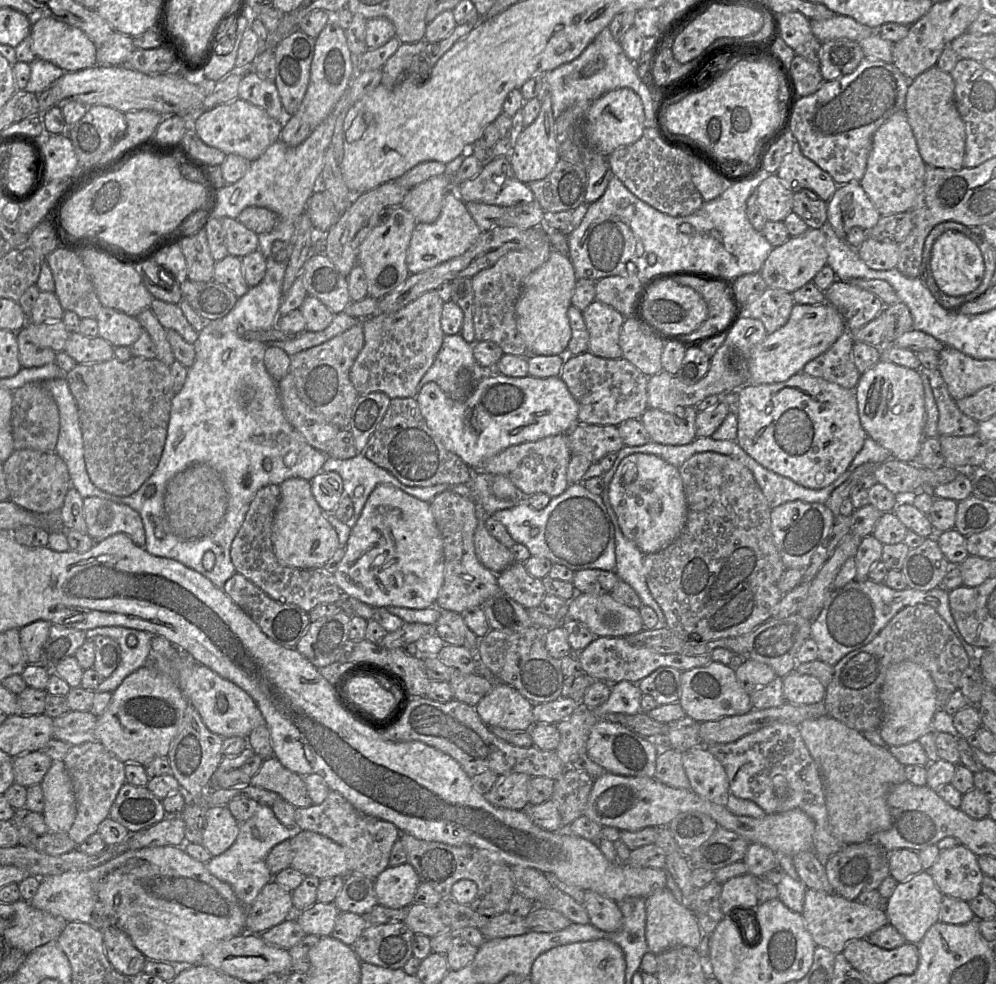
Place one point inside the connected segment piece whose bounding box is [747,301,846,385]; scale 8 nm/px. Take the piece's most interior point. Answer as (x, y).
(811, 329)

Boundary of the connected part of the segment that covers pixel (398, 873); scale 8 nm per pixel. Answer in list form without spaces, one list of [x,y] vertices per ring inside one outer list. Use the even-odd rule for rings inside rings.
[[[409,863],[388,866],[374,881],[378,904],[392,909],[408,908],[414,903],[419,884],[419,877]]]

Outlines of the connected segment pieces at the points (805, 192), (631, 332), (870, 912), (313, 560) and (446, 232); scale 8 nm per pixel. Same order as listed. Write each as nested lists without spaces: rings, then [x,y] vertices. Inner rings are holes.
[[[804,188],[800,192],[793,193],[792,211],[809,228],[820,229],[827,223],[827,202],[821,200],[809,189]]]
[[[627,317],[621,327],[619,346],[628,360],[648,378],[663,370],[661,356],[665,342],[644,332],[640,324]]]
[[[810,888],[806,889],[801,914],[816,946],[822,946],[834,954],[842,953],[848,942],[867,938],[889,923],[883,907],[869,907],[857,900],[848,900],[835,893],[827,894]]]
[[[296,477],[289,478],[280,484],[280,489],[281,489],[280,501],[278,503],[276,513],[274,516],[273,525],[272,525],[272,544],[273,544],[273,549],[274,549],[274,553],[276,555],[277,560],[282,565],[288,566],[288,567],[302,568],[302,569],[322,569],[324,565],[327,563],[327,561],[333,556],[335,551],[339,548],[339,539],[338,539],[336,530],[329,523],[327,519],[327,514],[332,514],[332,513],[326,513],[320,508],[319,504],[315,500],[315,497],[312,493],[311,482],[308,480],[305,480],[302,478],[296,478]]]
[[[448,193],[443,199],[439,217],[433,223],[417,223],[408,247],[406,264],[410,274],[418,274],[464,254],[482,233],[465,202],[456,194]]]

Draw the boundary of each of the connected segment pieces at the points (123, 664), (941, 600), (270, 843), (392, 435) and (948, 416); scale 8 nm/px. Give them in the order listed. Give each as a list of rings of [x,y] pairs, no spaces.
[[[102,626],[86,630],[88,640],[99,635],[118,642],[121,648],[121,661],[116,670],[93,691],[113,693],[128,675],[146,665],[151,651],[151,641],[155,635],[148,631],[122,626]]]
[[[868,578],[863,581],[853,580],[841,588],[831,590],[821,613],[811,624],[810,638],[818,647],[817,660],[835,666],[847,654],[871,642],[899,611],[916,604],[925,604],[934,608],[962,643],[971,659],[971,664],[978,663],[979,649],[965,641],[951,614],[949,591],[942,587],[929,591],[909,587],[904,590],[894,590],[885,583],[875,583]]]
[[[260,805],[251,818],[239,824],[235,842],[222,854],[212,857],[206,867],[216,878],[228,883],[239,901],[249,907],[274,877],[266,865],[269,851],[277,844],[291,839],[296,831],[296,827],[288,828],[280,823],[270,806]]]
[[[394,398],[376,431],[370,437],[364,455],[409,487],[439,484],[468,484],[473,470],[455,453],[447,450],[428,427],[416,398]]]
[[[938,369],[926,371],[936,401],[939,435],[970,436],[977,434],[979,422],[965,415],[950,396]]]

